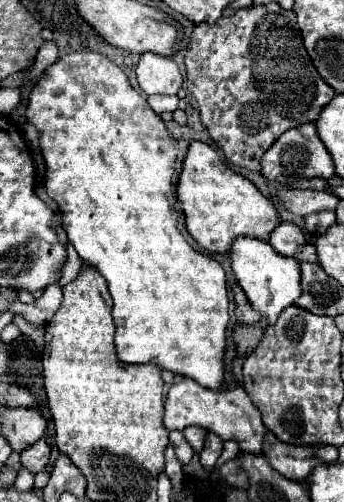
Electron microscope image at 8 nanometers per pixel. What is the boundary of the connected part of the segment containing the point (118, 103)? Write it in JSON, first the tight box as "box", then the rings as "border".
{"box":[27,51,229,391],"border":[[[75,51],[67,53],[67,57],[59,59],[57,63],[49,65],[45,73],[37,79],[37,85],[33,87],[29,95],[29,107],[27,107],[27,121],[33,123],[41,133],[41,155],[45,159],[45,189],[51,199],[57,201],[59,211],[63,213],[63,227],[67,231],[69,241],[73,243],[79,257],[93,265],[107,281],[107,287],[113,297],[113,319],[117,325],[115,335],[115,347],[117,347],[117,359],[129,365],[157,365],[165,371],[171,371],[175,375],[183,375],[187,379],[197,381],[199,385],[207,389],[221,391],[223,389],[223,369],[225,369],[225,347],[227,347],[227,323],[229,323],[229,297],[225,287],[225,271],[217,261],[211,261],[207,255],[197,253],[181,235],[177,229],[177,197],[173,189],[173,173],[175,173],[175,161],[177,161],[177,141],[167,131],[165,123],[147,107],[147,99],[139,95],[127,81],[127,75],[105,55],[93,53],[93,51]]]}

